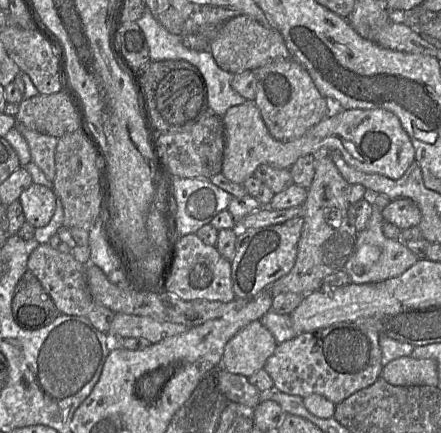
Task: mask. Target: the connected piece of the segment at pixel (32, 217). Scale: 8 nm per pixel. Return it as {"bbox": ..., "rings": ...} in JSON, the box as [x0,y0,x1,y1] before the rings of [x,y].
{"bbox":[18,184,56,228],"rings":[[[40,184],[30,185],[21,193],[18,201],[22,206],[26,222],[34,228],[47,226],[56,208],[54,190]]]}

